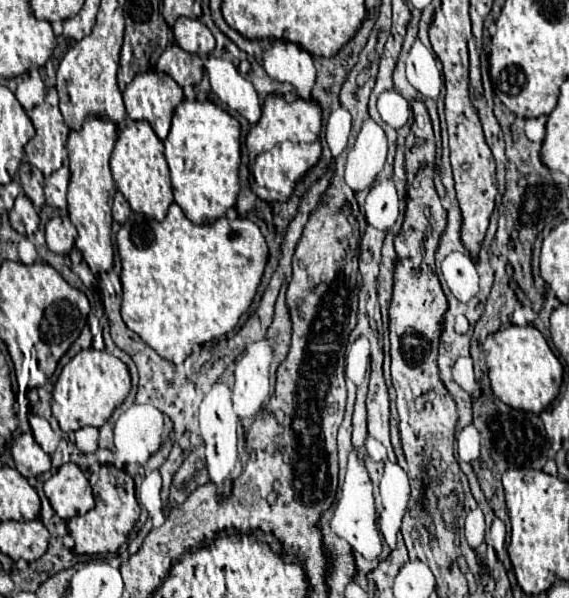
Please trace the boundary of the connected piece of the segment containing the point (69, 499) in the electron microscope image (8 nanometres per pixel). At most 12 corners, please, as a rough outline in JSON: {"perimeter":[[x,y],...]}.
{"perimeter":[[63,464],[45,482],[45,496],[59,518],[93,508],[87,476]]}

